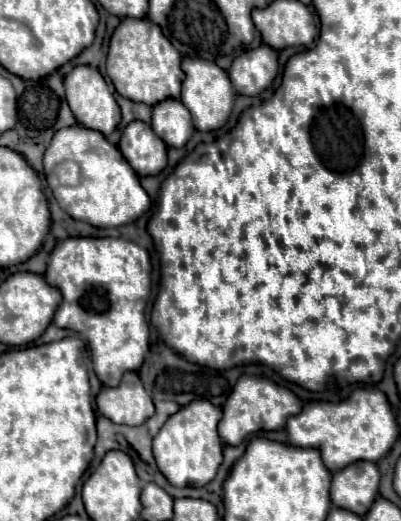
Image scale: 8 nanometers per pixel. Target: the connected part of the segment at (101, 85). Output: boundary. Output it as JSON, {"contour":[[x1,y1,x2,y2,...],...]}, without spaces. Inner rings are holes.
{"contour":[[78,65,74,67,66,79,64,79,64,87,66,87,66,101,76,117,76,121,88,129,96,129,100,133,104,133,106,137,118,127,122,115,120,115,120,105,114,99,114,93,110,91,110,87,106,85,104,77,100,75,98,69,90,67,90,65]]}

